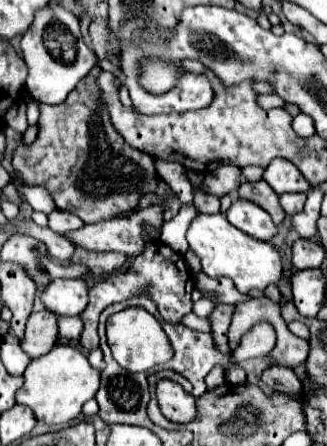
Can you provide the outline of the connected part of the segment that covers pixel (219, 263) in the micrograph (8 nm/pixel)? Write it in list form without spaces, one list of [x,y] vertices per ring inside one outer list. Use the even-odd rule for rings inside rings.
[[[198,214],[188,228],[188,244],[202,262],[202,272],[210,278],[226,276],[234,282],[238,292],[264,290],[270,284],[278,284],[282,278],[282,262],[278,250],[270,242],[246,236],[246,232],[234,228],[224,214]]]

